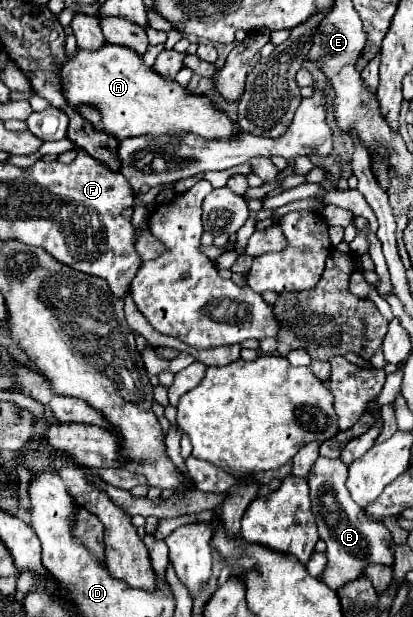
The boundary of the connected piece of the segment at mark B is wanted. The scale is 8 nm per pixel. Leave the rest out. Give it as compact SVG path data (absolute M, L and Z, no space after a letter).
M318 458L312 474L308 476L310 484L310 500L312 500L312 512L316 516L320 538L328 544L326 556L328 564L320 576L320 580L332 588L338 590L340 586L362 578L364 570L372 564L382 564L394 568L394 550L396 544L392 540L390 530L384 526L384 522L368 520L364 510L356 506L352 496L346 488L346 476L348 466L342 460L330 460L330 458Z

